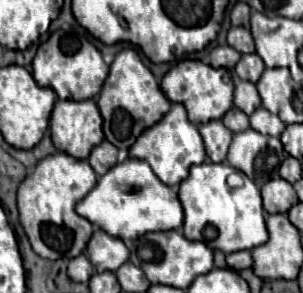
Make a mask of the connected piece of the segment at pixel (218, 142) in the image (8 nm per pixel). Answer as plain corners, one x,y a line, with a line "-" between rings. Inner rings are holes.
212,120
212,122
200,124
198,130
204,138
208,158
212,162
224,162
228,156
228,146
232,142
232,132
222,124
222,120

